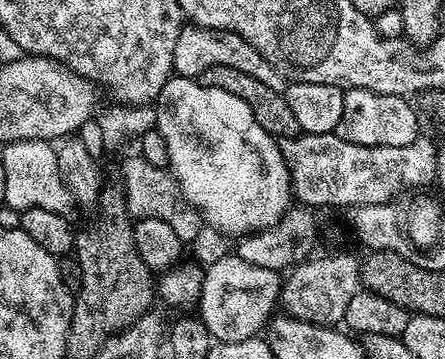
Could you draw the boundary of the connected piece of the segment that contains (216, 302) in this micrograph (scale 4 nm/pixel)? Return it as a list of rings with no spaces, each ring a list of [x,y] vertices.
[[[238,256],[219,258],[211,267],[208,265],[203,276],[203,292],[199,297],[197,314],[212,339],[215,342],[240,342],[256,337],[268,325],[273,314],[271,309],[277,306],[280,289],[275,284],[280,280],[276,271],[255,266]]]

